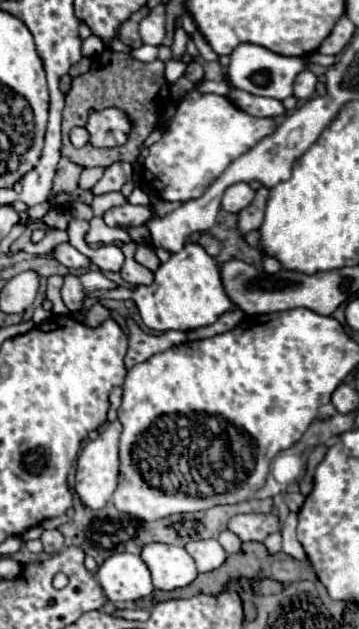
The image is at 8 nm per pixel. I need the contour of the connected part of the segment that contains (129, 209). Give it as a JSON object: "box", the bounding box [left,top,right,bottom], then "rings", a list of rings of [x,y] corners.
{"box":[104,205,152,229],"rings":[[[120,205],[120,207],[112,207],[110,211],[104,213],[104,223],[108,227],[122,227],[122,229],[130,229],[130,227],[138,227],[142,223],[146,223],[152,215],[150,207],[142,207],[142,205]]]}

